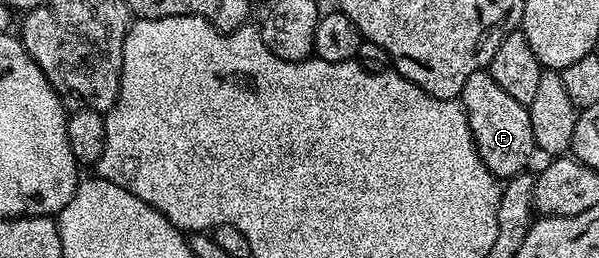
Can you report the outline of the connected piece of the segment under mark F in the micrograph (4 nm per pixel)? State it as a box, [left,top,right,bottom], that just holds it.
[461,70,537,178]

